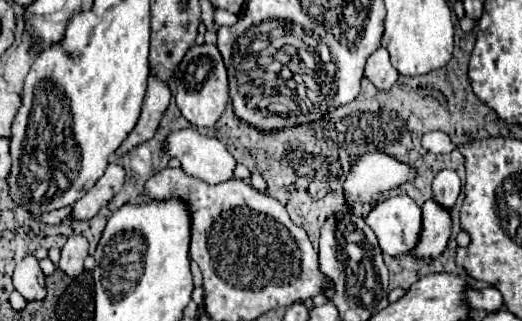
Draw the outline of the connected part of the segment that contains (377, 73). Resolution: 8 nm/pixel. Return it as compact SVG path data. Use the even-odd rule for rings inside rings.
M381 46L377 48L369 58L367 58L367 66L365 66L365 76L379 88L379 90L387 90L395 84L399 72L393 68L391 60L389 60L389 52Z

